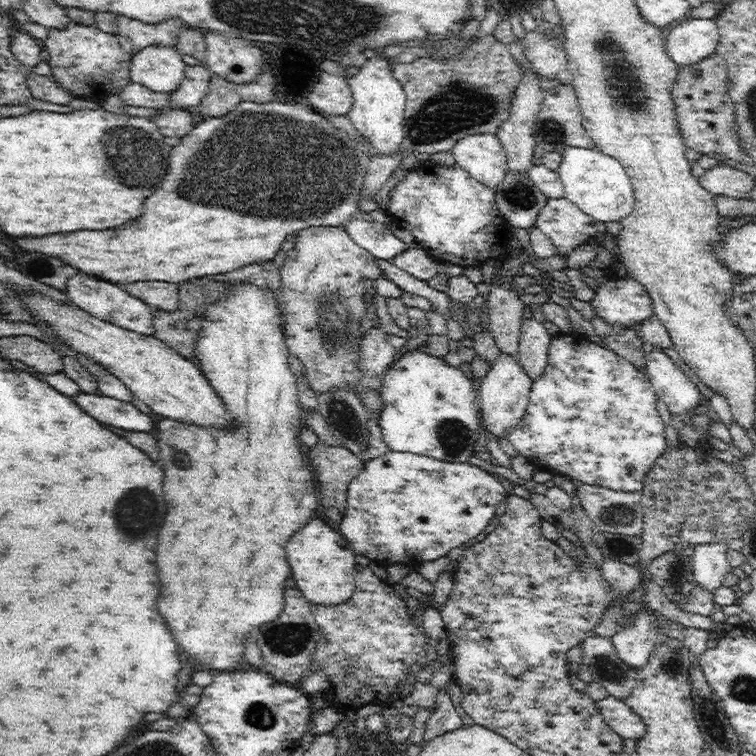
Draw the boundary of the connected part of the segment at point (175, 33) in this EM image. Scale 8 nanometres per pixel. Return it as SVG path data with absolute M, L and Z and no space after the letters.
M120 16L118 20L118 38L122 48L138 54L140 50L147 46L176 47L181 33L181 29L176 27L178 20L166 20L164 24L158 26L148 26L132 18Z

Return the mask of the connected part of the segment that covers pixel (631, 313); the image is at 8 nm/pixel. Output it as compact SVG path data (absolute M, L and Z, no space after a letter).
M617 259L604 269L605 278L600 286L594 289L594 298L590 300L596 318L602 319L610 327L636 329L645 320L648 320L654 312L654 305L648 289L639 280L636 280L630 273L625 278L620 278L616 273Z

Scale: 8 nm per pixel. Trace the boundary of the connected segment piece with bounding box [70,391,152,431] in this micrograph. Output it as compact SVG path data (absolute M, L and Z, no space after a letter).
M78 392L71 396L72 400L84 408L92 418L102 424L112 424L118 428L146 431L152 428L150 416L142 413L132 403L125 403L103 396L100 393Z

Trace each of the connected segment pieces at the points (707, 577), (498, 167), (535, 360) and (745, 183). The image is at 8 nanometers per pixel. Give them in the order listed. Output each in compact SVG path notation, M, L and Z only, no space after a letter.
M707 544L695 546L691 556L692 577L694 586L704 589L713 596L714 592L722 586L722 579L730 570L727 559L727 545Z
M469 132L450 152L457 164L491 187L504 178L508 168L506 150L494 132Z
M531 318L522 321L516 358L522 373L528 376L532 384L545 374L550 342L551 337L542 325Z
M716 164L702 176L704 188L713 196L717 194L732 198L748 198L747 193L755 185L755 177L730 166L730 164Z

